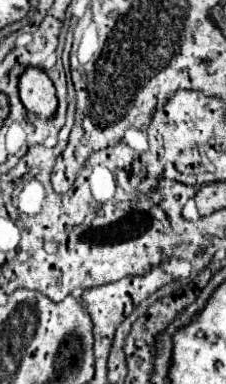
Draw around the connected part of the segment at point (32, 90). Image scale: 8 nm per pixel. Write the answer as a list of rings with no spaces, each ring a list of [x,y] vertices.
[[[35,67],[27,69],[19,81],[19,93],[21,93],[21,101],[27,111],[43,119],[49,119],[55,115],[57,111],[55,85],[47,77],[45,71],[35,69]]]

